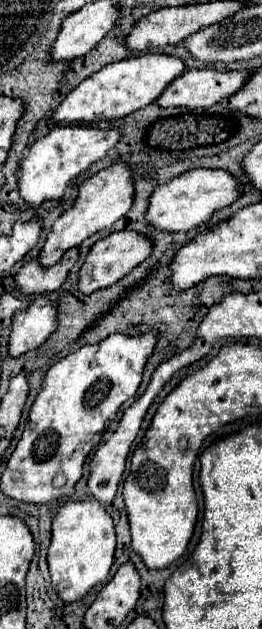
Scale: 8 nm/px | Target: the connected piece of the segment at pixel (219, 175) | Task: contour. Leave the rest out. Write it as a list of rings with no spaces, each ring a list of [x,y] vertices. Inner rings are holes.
[[[193,169],[187,171],[169,183],[159,185],[153,195],[149,209],[145,213],[145,219],[149,225],[161,231],[171,231],[171,233],[187,233],[201,223],[207,223],[213,215],[213,211],[219,211],[231,203],[235,203],[243,195],[241,183],[223,169]]]

